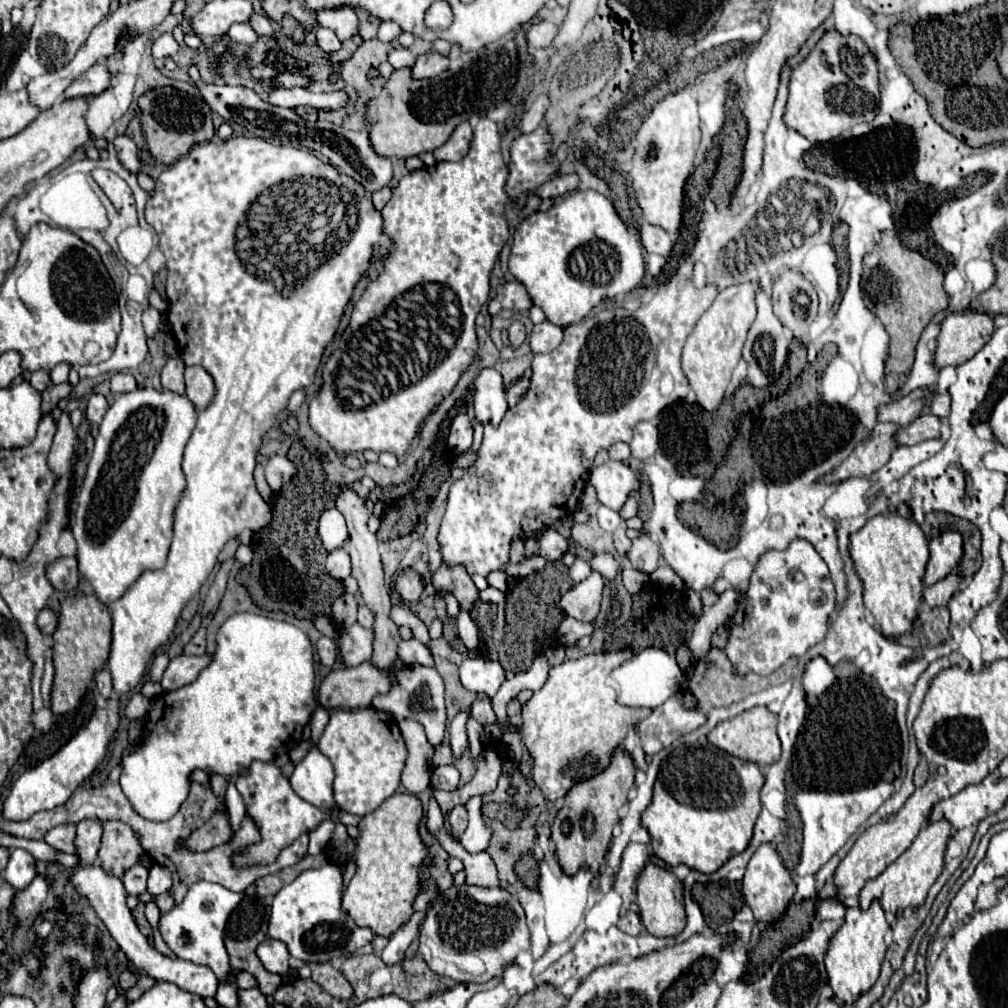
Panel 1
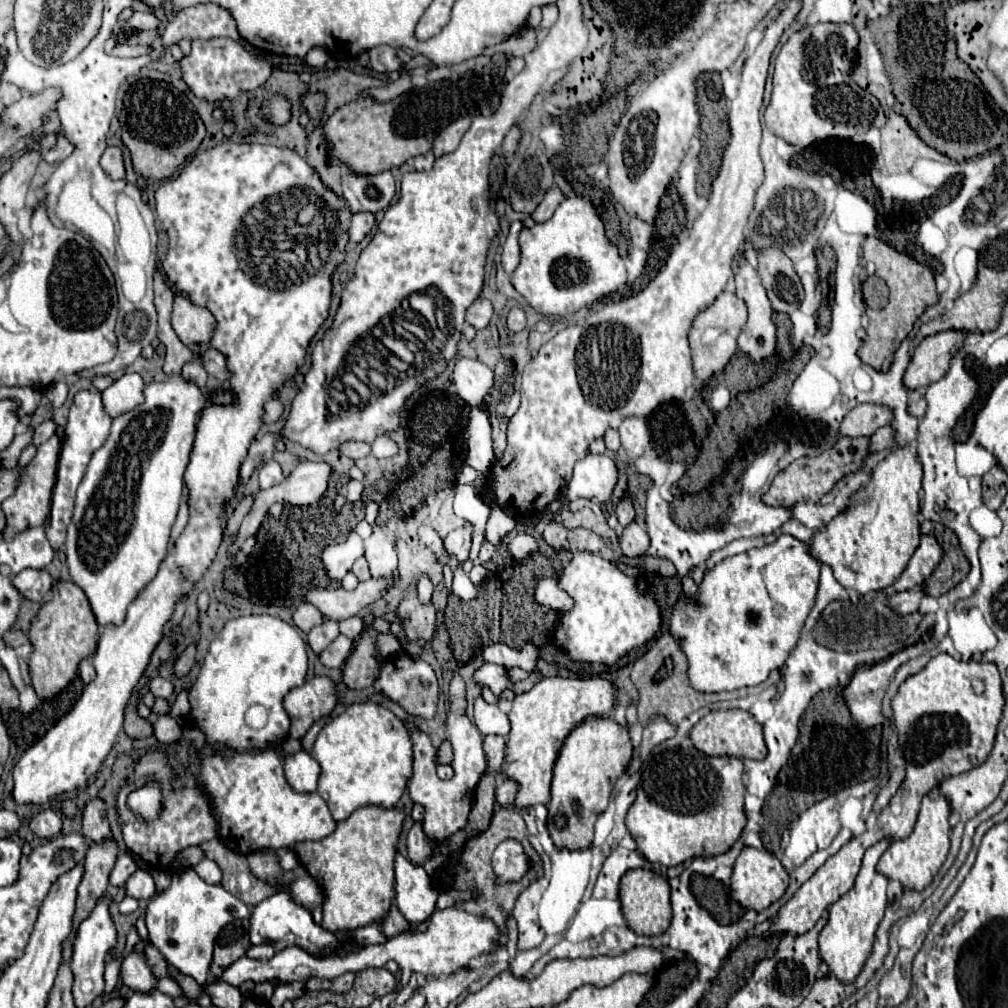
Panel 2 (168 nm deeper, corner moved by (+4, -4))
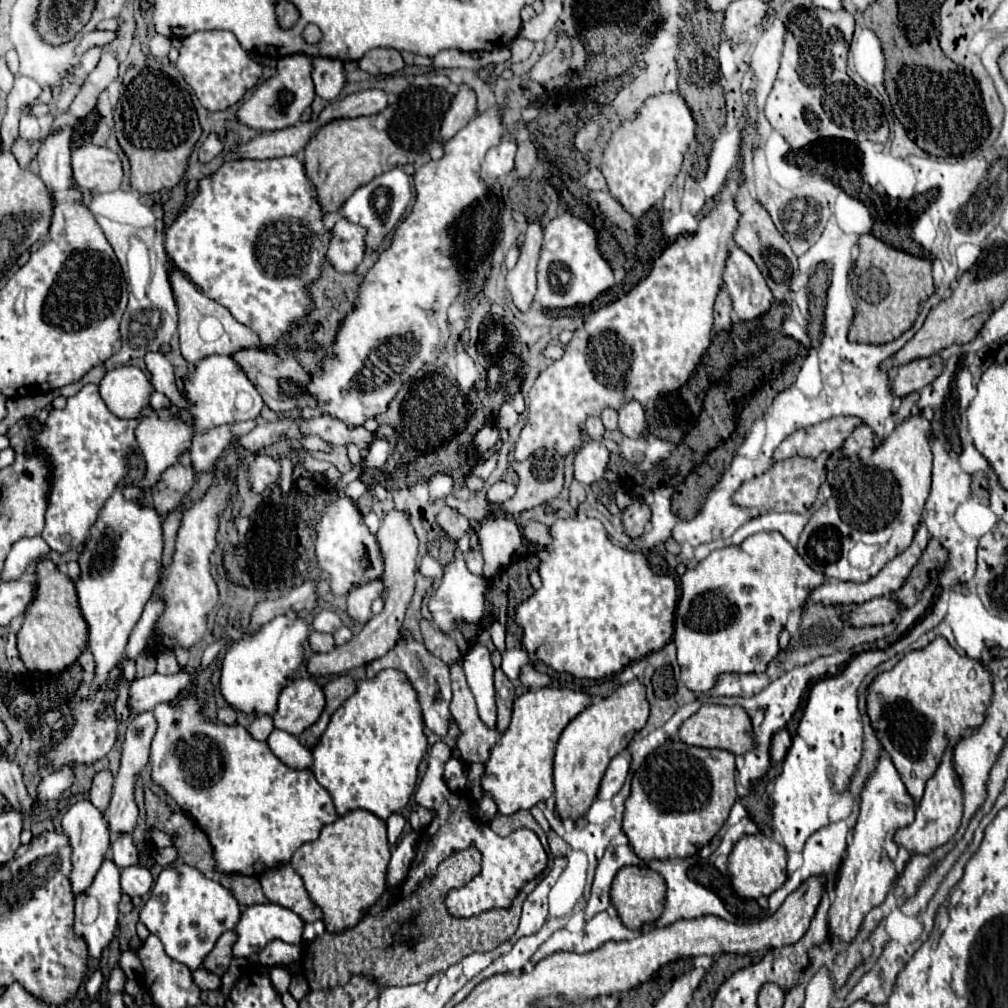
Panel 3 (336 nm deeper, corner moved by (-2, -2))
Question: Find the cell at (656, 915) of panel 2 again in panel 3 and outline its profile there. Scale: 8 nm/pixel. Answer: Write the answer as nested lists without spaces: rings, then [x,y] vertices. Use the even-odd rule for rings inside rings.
[[[625,866],[615,876],[611,888],[611,902],[617,908],[621,922],[631,930],[641,930],[643,926],[657,922],[665,908],[665,896],[667,896],[667,884],[663,876],[647,866]]]

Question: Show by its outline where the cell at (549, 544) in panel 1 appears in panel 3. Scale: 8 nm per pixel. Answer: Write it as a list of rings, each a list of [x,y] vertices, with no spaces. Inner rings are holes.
[[[495,516],[481,522],[479,530],[479,544],[485,558],[483,576],[491,578],[503,570],[511,562],[513,552],[517,552],[523,544],[523,532],[513,518]]]

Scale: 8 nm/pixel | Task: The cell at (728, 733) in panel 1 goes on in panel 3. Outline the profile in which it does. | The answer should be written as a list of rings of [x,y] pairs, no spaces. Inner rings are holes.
[[[701,706],[697,714],[687,718],[681,728],[679,736],[685,744],[689,746],[701,746],[701,748],[721,748],[729,750],[733,754],[747,754],[749,750],[755,748],[755,738],[753,738],[753,726],[751,718],[741,706]]]

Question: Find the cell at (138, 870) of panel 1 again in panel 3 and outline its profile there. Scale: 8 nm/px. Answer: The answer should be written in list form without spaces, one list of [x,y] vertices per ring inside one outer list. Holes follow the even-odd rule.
[[[113,834],[111,838],[111,860],[119,866],[119,868],[127,868],[127,866],[135,866],[139,860],[139,852],[131,842],[129,834]]]

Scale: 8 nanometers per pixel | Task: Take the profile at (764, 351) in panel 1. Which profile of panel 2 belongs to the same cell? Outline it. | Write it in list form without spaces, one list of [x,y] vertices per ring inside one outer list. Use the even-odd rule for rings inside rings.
[[[741,262],[739,268],[735,270],[735,292],[737,296],[745,302],[747,310],[749,310],[749,318],[747,318],[747,324],[745,328],[741,330],[741,336],[737,338],[737,346],[739,346],[739,352],[749,356],[751,360],[763,360],[771,354],[775,354],[775,324],[773,324],[773,310],[771,310],[771,302],[765,294],[765,288],[761,284],[761,278],[757,274],[757,270],[749,264],[749,262]]]

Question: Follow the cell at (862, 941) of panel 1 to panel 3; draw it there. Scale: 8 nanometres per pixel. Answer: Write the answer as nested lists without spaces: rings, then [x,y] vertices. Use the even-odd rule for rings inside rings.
[[[887,752],[881,754],[879,766],[875,774],[869,778],[863,794],[861,794],[861,810],[853,830],[853,840],[847,846],[845,858],[839,868],[839,878],[835,886],[835,898],[829,908],[829,928],[839,938],[839,942],[849,944],[861,930],[865,916],[881,906],[897,878],[895,872],[895,856],[897,846],[893,836],[899,828],[905,828],[915,818],[913,798],[907,794],[903,780]]]

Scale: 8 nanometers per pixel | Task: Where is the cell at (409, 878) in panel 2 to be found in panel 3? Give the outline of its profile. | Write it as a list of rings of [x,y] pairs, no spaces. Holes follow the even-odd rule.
[[[393,814],[389,820],[387,820],[387,834],[389,834],[389,844],[395,848],[397,846],[397,840],[403,832],[403,826],[405,826],[405,818],[399,816],[399,814]]]

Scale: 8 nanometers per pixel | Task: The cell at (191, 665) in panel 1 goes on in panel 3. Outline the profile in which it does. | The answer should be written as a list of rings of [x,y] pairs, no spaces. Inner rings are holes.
[[[179,672],[171,676],[163,674],[151,674],[145,678],[139,678],[131,684],[131,710],[147,712],[153,710],[161,702],[171,702],[183,686],[191,682],[191,674]]]

